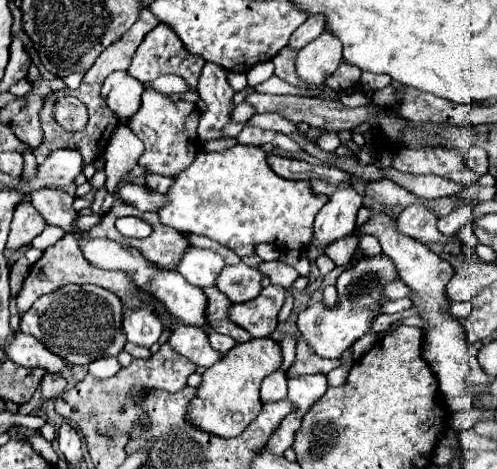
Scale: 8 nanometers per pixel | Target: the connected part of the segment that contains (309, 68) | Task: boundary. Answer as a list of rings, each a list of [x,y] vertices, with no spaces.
[[[324,31],[312,43],[300,49],[296,57],[296,73],[308,85],[322,85],[342,61],[342,43],[334,33]]]

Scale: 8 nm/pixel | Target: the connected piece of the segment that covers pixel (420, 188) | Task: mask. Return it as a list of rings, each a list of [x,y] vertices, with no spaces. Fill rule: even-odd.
[[[389,166],[388,171],[383,169],[385,174],[404,189],[427,199],[438,199],[438,197],[448,197],[464,191],[464,187],[456,187],[456,183],[448,183],[446,179],[434,177],[434,175],[412,175],[402,173]]]

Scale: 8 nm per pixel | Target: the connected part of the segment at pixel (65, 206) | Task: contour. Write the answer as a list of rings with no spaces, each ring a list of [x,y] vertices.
[[[36,189],[30,193],[32,205],[44,215],[44,219],[50,225],[58,225],[62,227],[66,233],[72,231],[72,223],[76,219],[76,211],[72,207],[74,197],[70,197],[66,191],[62,189]]]

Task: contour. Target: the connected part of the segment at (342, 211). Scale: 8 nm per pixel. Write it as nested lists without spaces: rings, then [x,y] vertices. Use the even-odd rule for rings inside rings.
[[[344,185],[336,189],[328,203],[320,209],[314,221],[316,243],[312,245],[326,245],[340,237],[346,237],[356,227],[356,213],[362,207],[362,195],[352,187]]]

